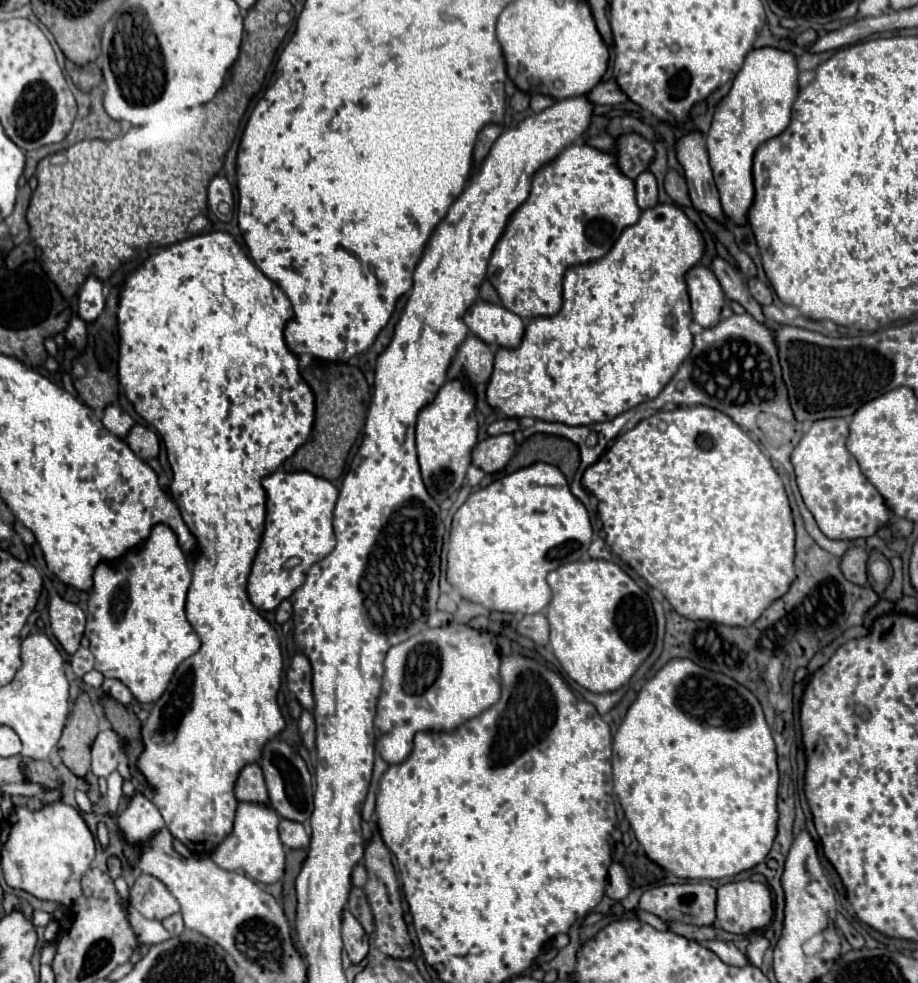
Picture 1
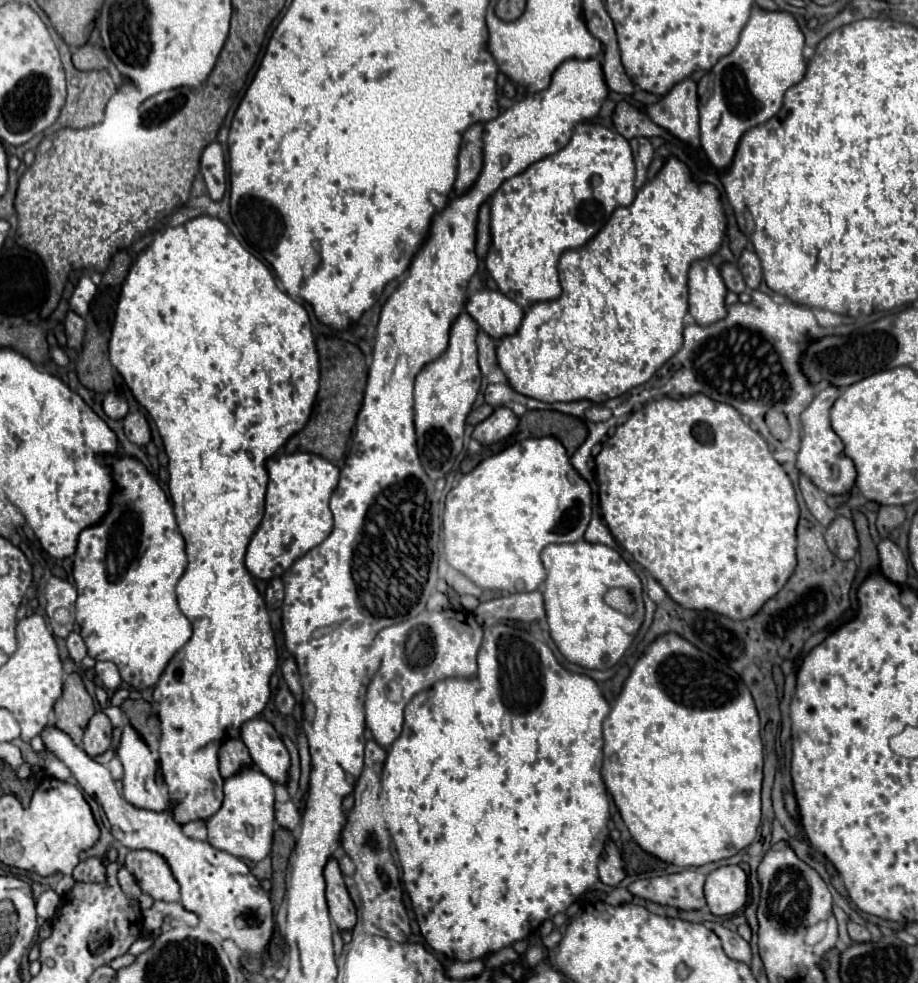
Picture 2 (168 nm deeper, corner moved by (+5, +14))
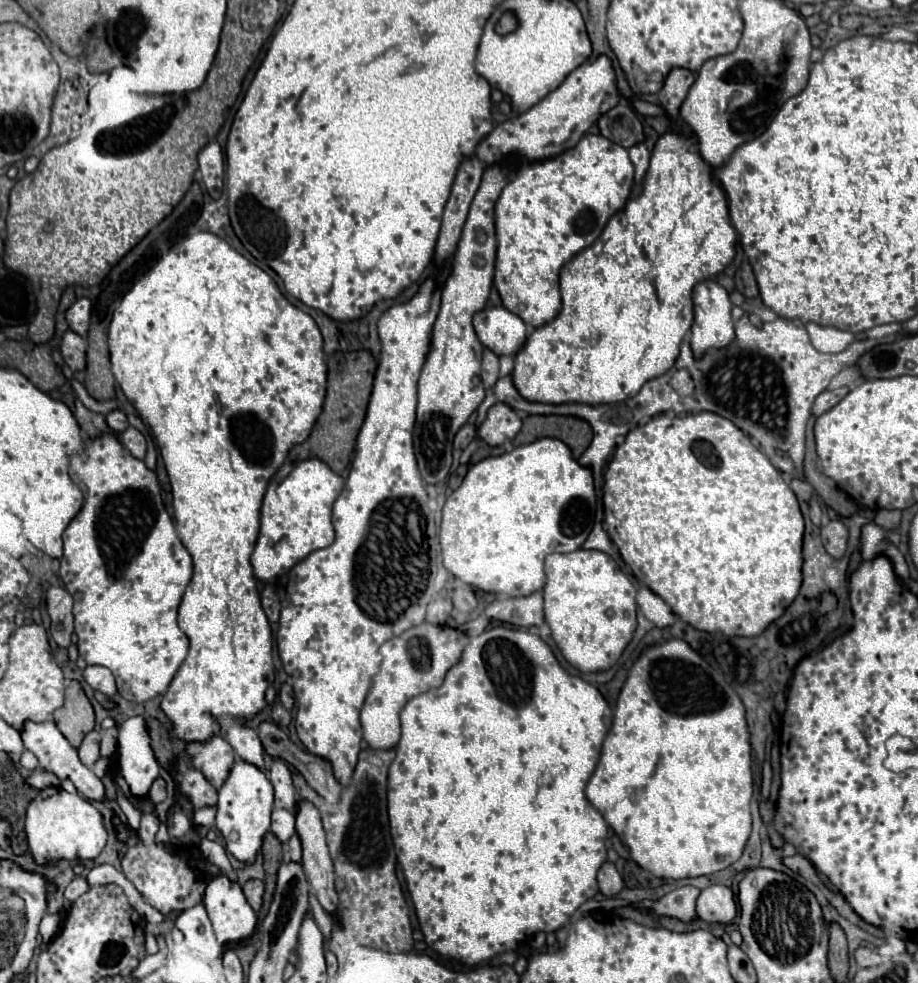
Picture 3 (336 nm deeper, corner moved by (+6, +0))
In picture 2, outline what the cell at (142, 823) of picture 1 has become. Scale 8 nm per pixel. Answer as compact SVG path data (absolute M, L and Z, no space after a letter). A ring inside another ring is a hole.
M124 726L118 758L124 764L124 778L122 778L122 794L124 798L136 808L156 808L156 794L164 798L162 790L156 790L154 780L154 754L144 744L144 740L130 728Z

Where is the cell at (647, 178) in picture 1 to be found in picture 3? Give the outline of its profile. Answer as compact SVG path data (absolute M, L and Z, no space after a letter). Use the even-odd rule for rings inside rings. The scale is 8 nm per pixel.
M639 142L639 144L629 148L629 156L631 156L635 171L634 182L641 184L647 168L649 168L649 150L647 150L647 146L643 142Z

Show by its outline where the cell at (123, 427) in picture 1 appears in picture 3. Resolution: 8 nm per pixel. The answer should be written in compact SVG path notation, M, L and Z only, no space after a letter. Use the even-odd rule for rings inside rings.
M121 410L109 412L109 414L107 414L107 424L109 424L109 428L111 428L113 432L117 432L117 434L121 434L121 432L129 426L127 416L125 416Z

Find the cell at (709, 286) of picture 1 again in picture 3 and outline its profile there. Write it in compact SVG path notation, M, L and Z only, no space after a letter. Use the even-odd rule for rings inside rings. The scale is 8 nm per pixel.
M703 280L693 290L695 322L691 326L691 350L699 360L711 348L725 348L735 340L731 300L717 280Z

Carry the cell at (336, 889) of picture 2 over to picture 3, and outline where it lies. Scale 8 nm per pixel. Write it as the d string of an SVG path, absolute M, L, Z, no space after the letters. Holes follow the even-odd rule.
M297 800L297 812L295 812L295 830L297 830L297 836L301 840L301 848L303 848L303 866L305 866L305 874L309 878L309 884L317 896L317 900L321 902L321 906L333 914L339 906L339 898L337 898L337 892L335 892L335 886L333 886L333 878L335 878L335 872L333 872L333 862L329 858L329 852L327 852L327 842L325 842L325 832L323 832L323 826L321 826L321 818L319 818L319 810L307 802L307 800Z

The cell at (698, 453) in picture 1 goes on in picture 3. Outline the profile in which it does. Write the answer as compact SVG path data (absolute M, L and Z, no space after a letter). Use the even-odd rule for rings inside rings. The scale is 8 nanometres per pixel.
M699 412L691 416L657 416L649 420L645 426L631 430L625 436L625 442L615 450L613 460L609 462L605 474L605 488L603 488L603 506L605 506L605 524L609 538L617 544L623 560L633 570L635 578L647 584L655 594L659 594L671 610L687 624L703 632L723 632L725 636L759 636L771 622L775 622L787 606L799 594L803 582L803 514L799 510L799 502L795 492L783 480L781 472L769 462L769 458L743 434L733 422L721 418L713 412Z

